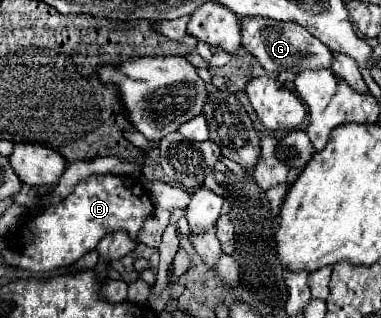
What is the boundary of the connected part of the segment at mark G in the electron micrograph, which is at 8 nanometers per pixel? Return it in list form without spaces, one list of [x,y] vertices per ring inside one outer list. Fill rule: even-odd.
[[[245,16],[241,18],[241,34],[243,34],[243,48],[251,52],[267,72],[303,72],[303,70],[331,70],[331,50],[323,46],[313,34],[303,30],[303,26],[295,22],[279,22],[261,16]]]

